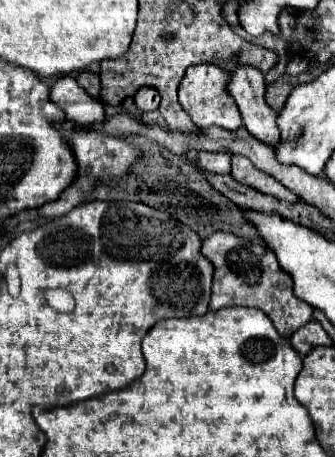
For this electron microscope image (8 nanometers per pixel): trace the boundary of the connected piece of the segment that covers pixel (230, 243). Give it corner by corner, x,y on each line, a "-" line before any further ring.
216,232
202,242
202,254
214,264
210,310
220,310
226,306
258,308
270,316
276,330
284,338
290,338
300,326
312,320
312,306
296,300
292,294
292,278
280,270
276,256
272,256
266,246
250,244
248,240
228,232

